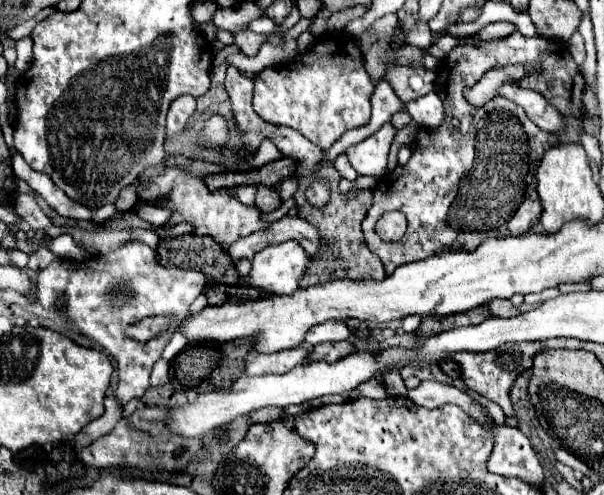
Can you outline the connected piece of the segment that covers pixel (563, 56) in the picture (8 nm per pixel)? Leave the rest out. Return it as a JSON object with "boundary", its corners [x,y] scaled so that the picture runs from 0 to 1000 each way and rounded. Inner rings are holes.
{"boundary":[[[851,63],[848,71],[834,79],[818,83],[791,83],[791,87],[762,87],[755,91],[742,115],[732,123],[725,139],[725,172],[722,188],[728,188],[728,200],[735,204],[735,253],[725,253],[725,261],[705,261],[692,257],[685,305],[675,329],[666,337],[666,345],[649,345],[632,358],[619,378],[619,410],[599,446],[603,483],[619,515],[626,515],[636,531],[639,552],[646,556],[656,539],[699,527],[725,511],[738,507],[785,507],[801,483],[808,479],[841,479],[841,475],[868,475],[874,463],[881,463],[894,446],[894,406],[887,398],[887,337],[894,329],[894,317],[901,301],[907,301],[917,289],[937,289],[937,285],[960,285],[957,265],[964,261],[964,188],[967,188],[967,156],[960,152],[957,131],[950,127],[947,111],[940,107],[934,87],[914,83],[906,77],[874,77]],[[854,127],[887,127],[891,143],[881,143],[871,152],[874,176],[894,184],[914,216],[921,216],[930,236],[937,240],[937,257],[924,269],[904,269],[894,257],[887,257],[868,228],[864,216],[851,212],[848,204],[834,200],[831,192],[821,192],[798,216],[788,216],[772,204],[768,180],[785,176],[811,139],[828,131],[854,131]],[[745,240],[762,240],[762,257],[748,257]],[[858,422],[877,422],[884,434],[854,434]],[[639,426],[666,426],[675,442],[675,467],[672,475],[656,491],[636,491],[623,471],[619,455]]]}

